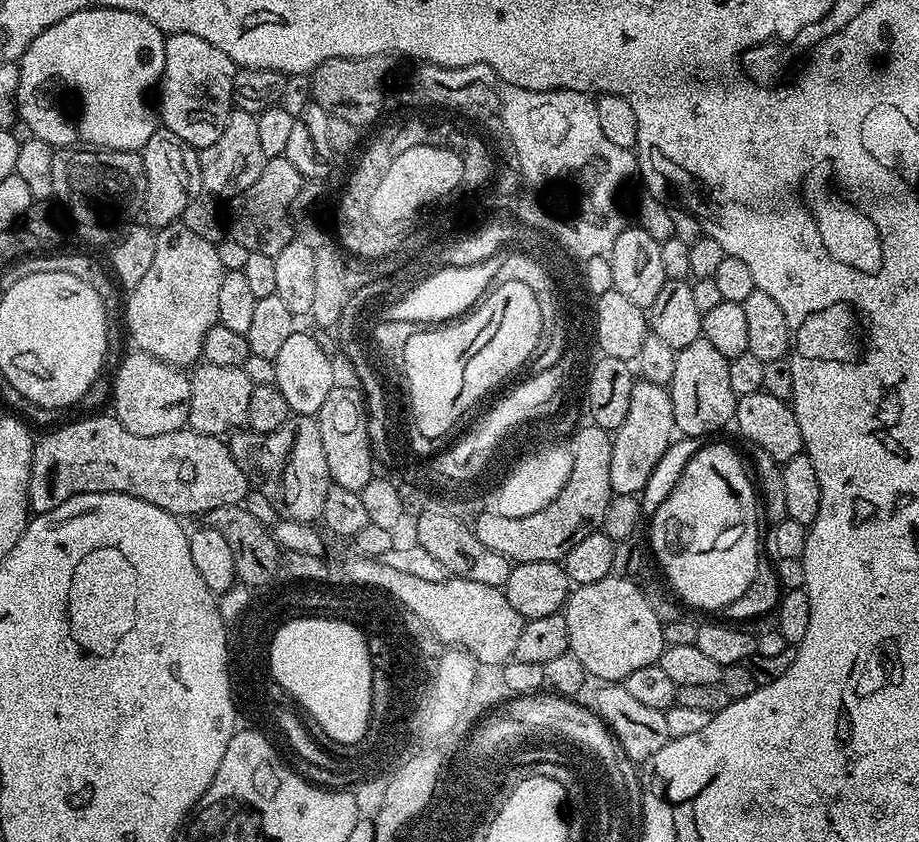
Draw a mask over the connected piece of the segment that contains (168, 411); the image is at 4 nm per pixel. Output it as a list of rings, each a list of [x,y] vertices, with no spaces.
[[[132,350],[116,372],[116,385],[112,388],[112,400],[116,403],[114,415],[130,434],[170,434],[188,423],[191,385],[189,373],[177,365]]]

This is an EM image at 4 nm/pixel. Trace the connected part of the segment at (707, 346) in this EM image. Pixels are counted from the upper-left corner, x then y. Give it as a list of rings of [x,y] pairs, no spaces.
[[[701,338],[677,351],[670,391],[676,432],[681,437],[708,438],[711,432],[733,423],[738,398],[730,386],[730,366],[728,359],[710,342]]]

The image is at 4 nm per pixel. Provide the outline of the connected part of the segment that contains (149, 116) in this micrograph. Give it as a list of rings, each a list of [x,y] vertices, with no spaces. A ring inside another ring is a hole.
[[[87,8],[78,10],[62,22],[54,22],[24,51],[18,61],[18,94],[16,110],[19,119],[25,120],[34,134],[56,148],[91,146],[96,150],[109,152],[140,152],[150,134],[158,127],[158,116],[144,101],[148,88],[155,89],[160,83],[166,62],[165,33],[130,10],[113,8]]]

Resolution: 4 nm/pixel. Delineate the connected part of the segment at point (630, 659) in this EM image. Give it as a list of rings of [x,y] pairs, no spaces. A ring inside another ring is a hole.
[[[615,574],[602,578],[602,582],[590,582],[573,587],[568,593],[568,603],[562,609],[566,618],[566,631],[570,634],[568,651],[582,662],[589,677],[600,682],[623,682],[634,670],[642,670],[642,666],[657,663],[666,647],[664,642],[664,625],[658,614],[650,610],[650,602],[642,594],[642,590],[631,578]]]

